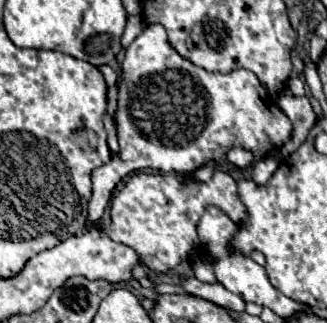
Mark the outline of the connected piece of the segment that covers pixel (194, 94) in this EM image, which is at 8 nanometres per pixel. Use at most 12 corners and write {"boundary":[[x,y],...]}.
{"boundary":[[148,25],[118,85],[120,151],[84,231],[132,171],[232,171],[292,121],[252,71],[210,73]]}

